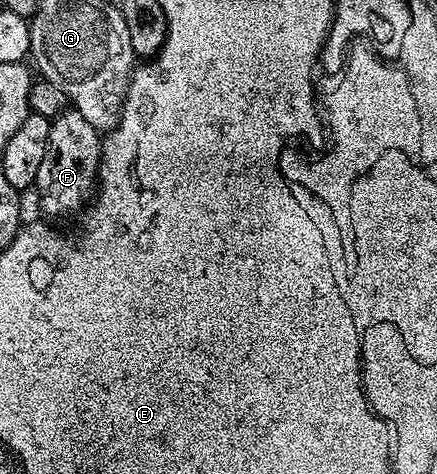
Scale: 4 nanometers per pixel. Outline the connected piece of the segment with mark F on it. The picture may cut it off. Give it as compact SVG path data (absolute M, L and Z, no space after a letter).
M64 110L51 120L49 126L49 146L45 150L45 158L41 162L41 170L37 170L34 187L39 188L39 196L43 199L43 208L55 216L63 216L66 212L75 212L83 203L92 199L99 178L99 153L101 151L101 132L94 128L87 119L74 110Z

